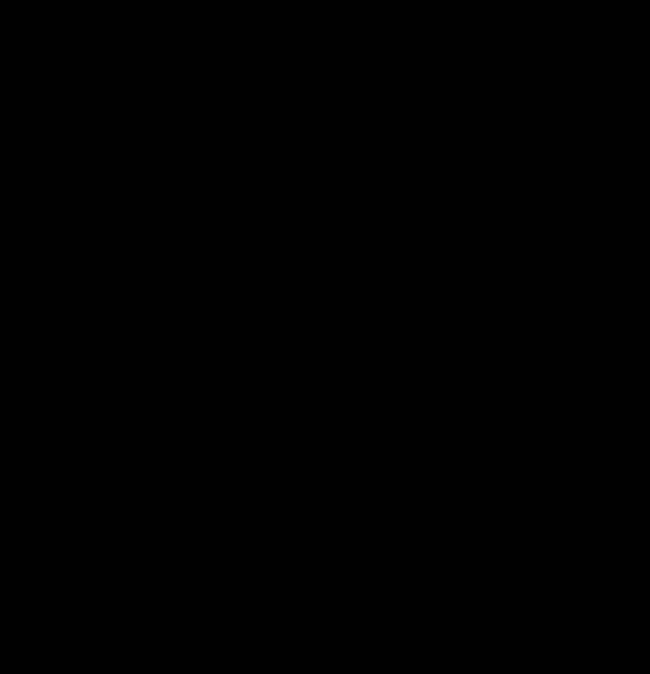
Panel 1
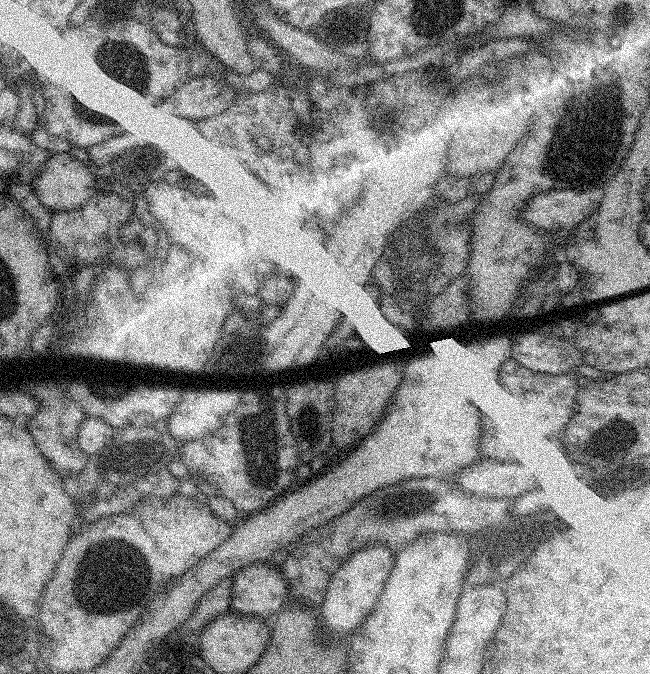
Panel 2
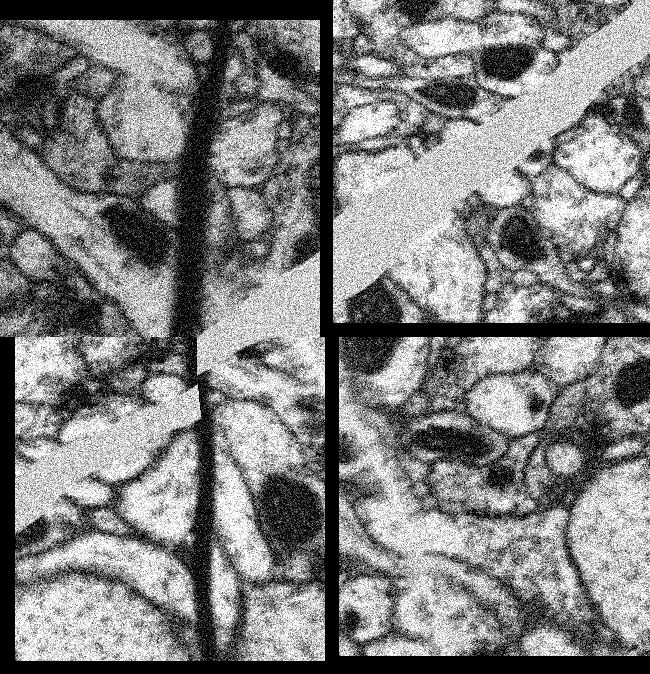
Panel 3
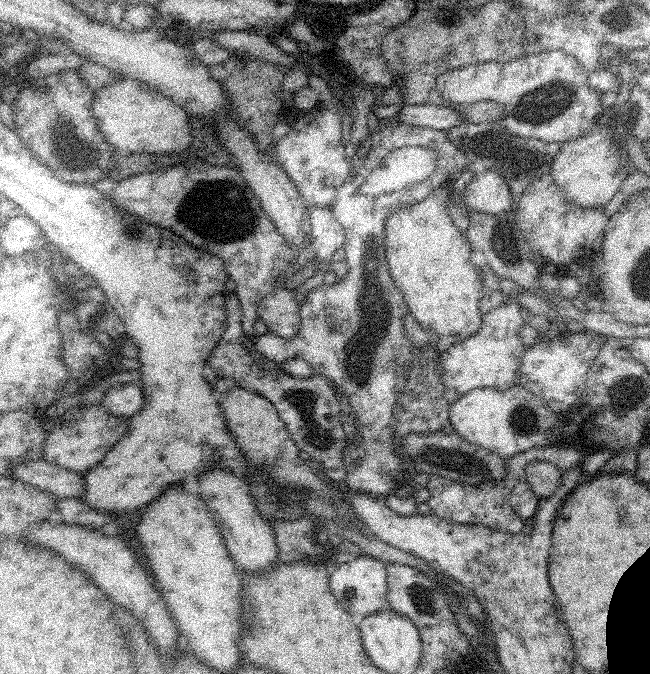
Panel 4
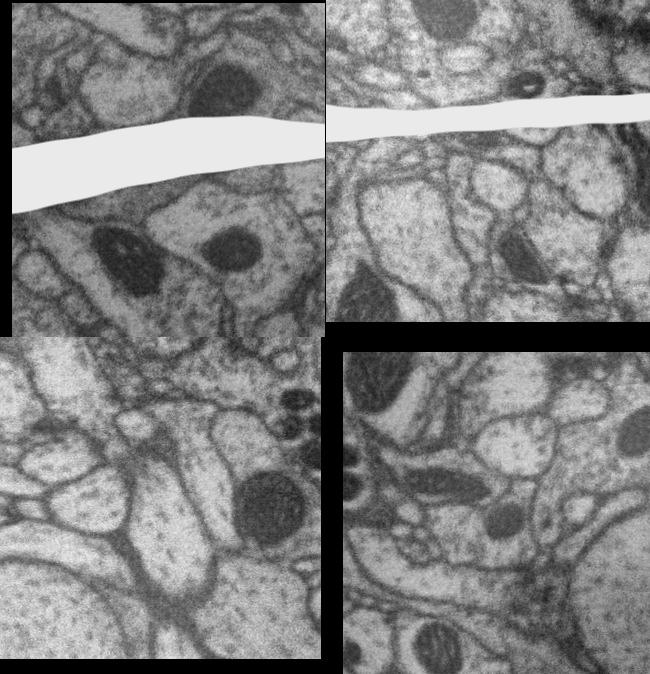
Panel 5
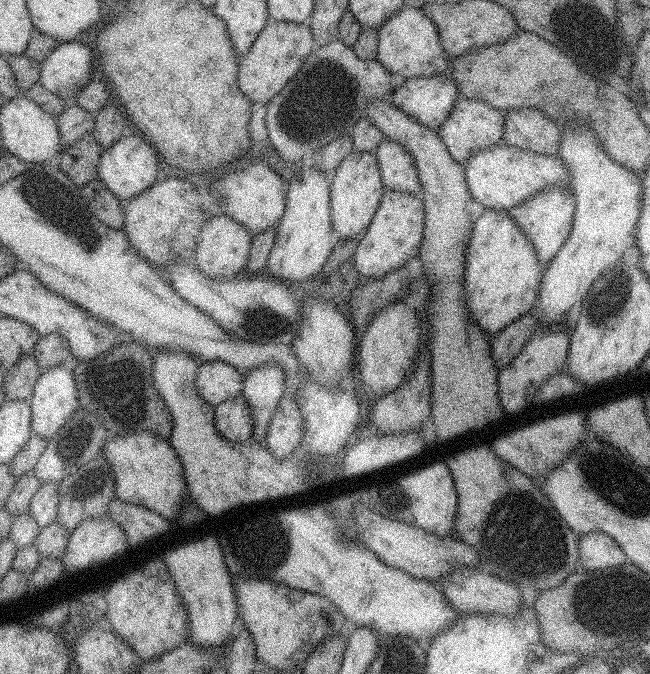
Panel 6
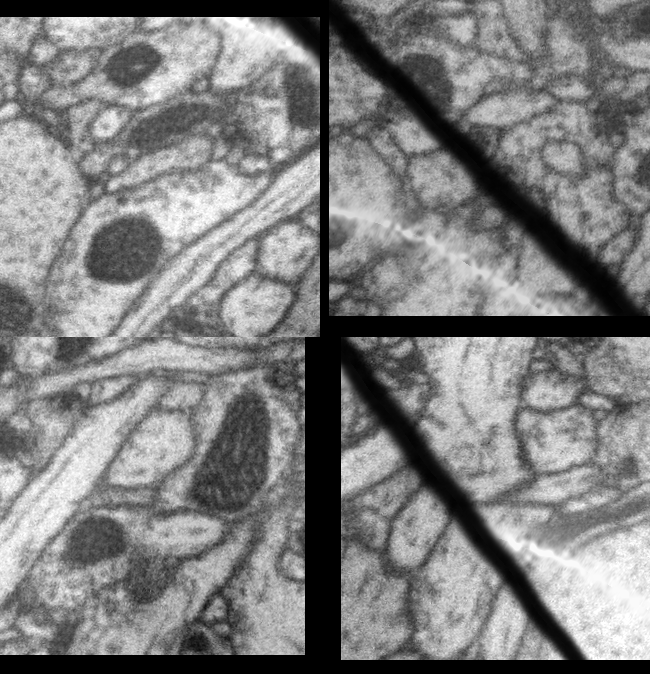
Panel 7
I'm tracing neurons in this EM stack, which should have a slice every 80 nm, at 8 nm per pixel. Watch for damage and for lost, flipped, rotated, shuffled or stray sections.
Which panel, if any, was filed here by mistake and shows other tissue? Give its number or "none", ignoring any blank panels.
6

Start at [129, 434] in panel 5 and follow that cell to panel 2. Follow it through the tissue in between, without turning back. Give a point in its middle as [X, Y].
[549, 353]

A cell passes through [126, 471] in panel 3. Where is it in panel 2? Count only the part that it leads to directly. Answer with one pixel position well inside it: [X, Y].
[531, 404]

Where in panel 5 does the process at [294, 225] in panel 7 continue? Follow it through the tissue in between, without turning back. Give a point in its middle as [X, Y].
[364, 640]

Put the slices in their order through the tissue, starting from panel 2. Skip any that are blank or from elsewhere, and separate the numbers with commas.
2, 7, 4, 3, 5

